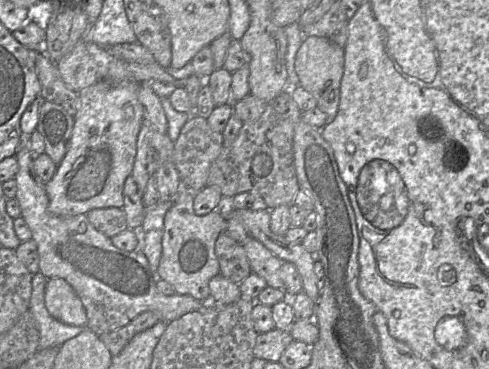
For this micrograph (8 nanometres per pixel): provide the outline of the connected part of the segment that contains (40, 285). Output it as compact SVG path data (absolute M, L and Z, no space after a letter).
M40 272L33 275L29 311L39 330L38 350L59 348L65 341L77 336L84 328L65 324L50 315L45 306L47 278Z

